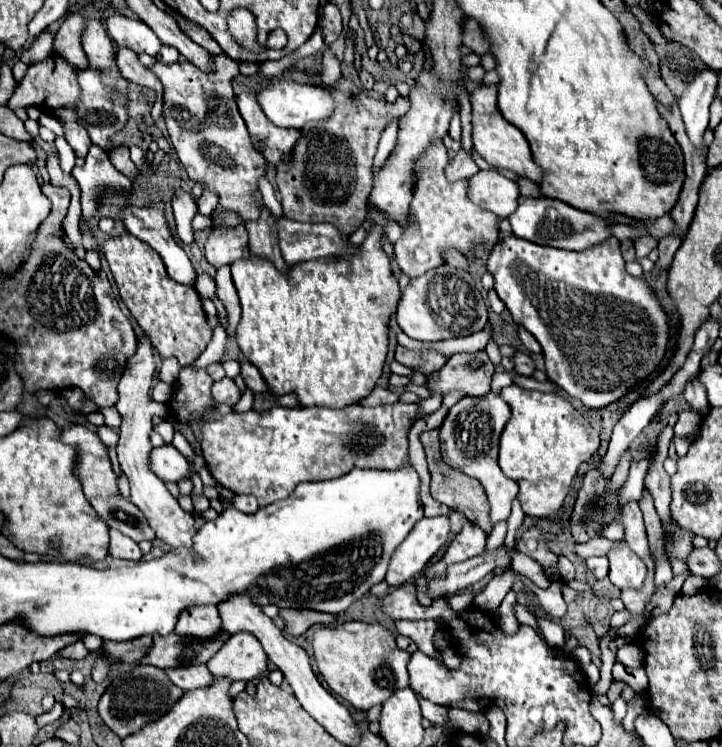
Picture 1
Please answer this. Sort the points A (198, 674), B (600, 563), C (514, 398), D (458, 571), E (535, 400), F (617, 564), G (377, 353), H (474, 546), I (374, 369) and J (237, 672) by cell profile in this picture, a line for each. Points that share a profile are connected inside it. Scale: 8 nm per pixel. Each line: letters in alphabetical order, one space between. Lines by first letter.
A
B
C E
D
F
G I
H
J

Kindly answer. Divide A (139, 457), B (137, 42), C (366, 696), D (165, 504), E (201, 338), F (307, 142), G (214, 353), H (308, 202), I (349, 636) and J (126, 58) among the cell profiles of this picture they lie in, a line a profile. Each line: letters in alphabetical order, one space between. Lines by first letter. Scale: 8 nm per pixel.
A D
B
C I
E
F H
G
J

